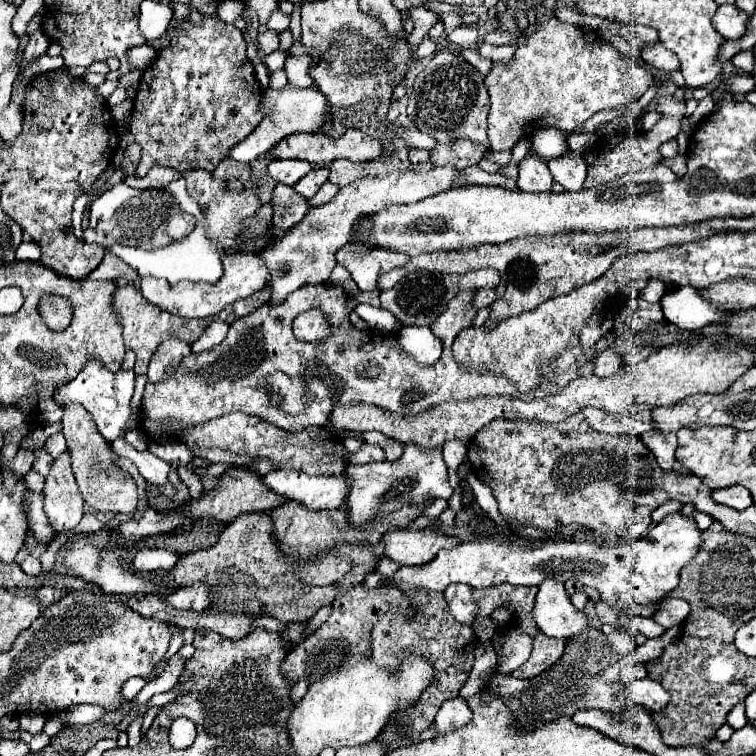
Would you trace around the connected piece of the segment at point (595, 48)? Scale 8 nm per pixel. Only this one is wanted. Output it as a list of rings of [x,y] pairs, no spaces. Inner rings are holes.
[[[549,19],[529,33],[527,41],[521,43],[515,55],[507,63],[493,63],[491,73],[485,77],[485,87],[491,99],[489,113],[489,143],[491,151],[511,151],[519,139],[531,137],[539,127],[555,125],[565,133],[575,133],[583,123],[599,111],[621,109],[639,97],[655,83],[653,75],[637,67],[611,43],[603,41],[597,31],[589,27],[577,27],[559,19]]]

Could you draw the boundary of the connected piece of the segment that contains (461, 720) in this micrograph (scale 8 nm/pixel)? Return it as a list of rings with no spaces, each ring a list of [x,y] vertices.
[[[455,697],[455,699],[449,699],[441,705],[441,709],[435,717],[435,729],[437,729],[437,735],[445,735],[469,721],[471,721],[469,705],[463,699]]]

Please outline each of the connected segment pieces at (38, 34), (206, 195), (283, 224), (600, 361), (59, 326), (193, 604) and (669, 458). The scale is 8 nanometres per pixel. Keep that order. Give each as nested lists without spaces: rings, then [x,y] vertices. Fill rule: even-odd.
[[[39,29],[39,31],[35,31],[31,37],[29,37],[29,43],[27,43],[27,47],[25,47],[25,51],[23,51],[23,61],[21,61],[21,65],[25,65],[27,61],[31,61],[31,59],[35,59],[35,57],[39,57],[39,55],[43,55],[45,53],[45,33],[43,33],[43,29]]]
[[[203,169],[185,171],[183,177],[187,179],[187,193],[191,197],[195,197],[201,207],[205,207],[213,195],[217,195],[221,189],[225,189],[225,183],[215,183],[213,175]]]
[[[277,185],[271,203],[273,203],[273,225],[285,231],[297,225],[309,213],[307,199],[295,193],[295,189],[289,185]]]
[[[605,349],[603,353],[599,353],[595,357],[593,375],[609,377],[609,375],[617,373],[617,369],[621,369],[621,365],[623,365],[623,357],[617,357],[617,353],[609,353],[609,349]]]
[[[47,293],[39,301],[39,315],[45,321],[45,325],[53,331],[63,331],[69,327],[73,317],[73,305],[67,297]]]
[[[193,583],[169,593],[165,601],[175,609],[205,611],[211,607],[211,589],[207,583]]]
[[[647,431],[641,435],[641,441],[651,449],[657,463],[663,471],[671,471],[675,463],[675,449],[677,449],[677,435],[675,433],[661,433],[661,431]]]

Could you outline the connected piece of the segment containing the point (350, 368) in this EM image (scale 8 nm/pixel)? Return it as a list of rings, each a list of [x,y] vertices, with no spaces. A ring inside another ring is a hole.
[[[300,287],[281,305],[267,303],[255,313],[233,321],[221,345],[199,355],[191,353],[163,383],[147,383],[141,405],[143,418],[140,428],[147,437],[149,434],[156,438],[169,437],[169,431],[181,433],[225,413],[241,411],[277,423],[281,429],[297,431],[309,425],[327,425],[335,403],[371,403],[401,415],[415,415],[431,405],[451,399],[465,401],[479,395],[517,395],[517,389],[505,375],[495,375],[487,367],[481,371],[469,371],[463,365],[457,365],[453,357],[451,345],[457,333],[469,329],[477,315],[477,309],[473,307],[475,291],[477,289],[459,291],[449,301],[439,319],[431,325],[433,335],[439,337],[443,343],[443,355],[435,365],[425,367],[401,349],[401,345],[397,343],[397,333],[385,335],[381,331],[379,335],[375,335],[355,329],[349,323],[351,309],[347,307],[347,295],[341,287]],[[313,306],[321,307],[327,315],[329,309],[331,313],[339,313],[331,315],[333,335],[329,341],[317,345],[299,343],[293,337],[291,323],[297,315]],[[351,363],[357,363],[357,367]],[[271,371],[285,371],[289,377],[305,379],[307,401],[305,409],[299,415],[285,415],[277,405],[269,403],[269,397],[263,391],[263,379],[271,375]]]

